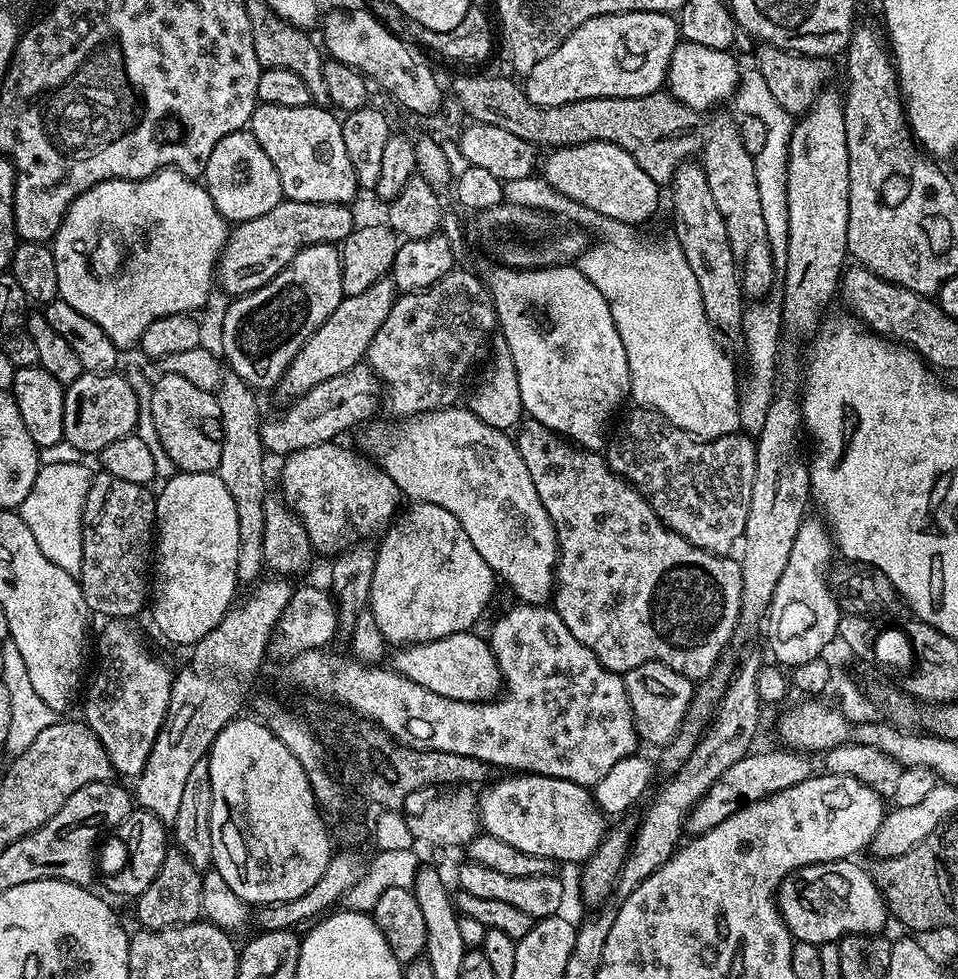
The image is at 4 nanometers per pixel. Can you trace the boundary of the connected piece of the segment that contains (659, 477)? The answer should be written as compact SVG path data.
M634 408L621 422L616 434L609 437L604 457L612 470L647 498L660 520L692 545L716 555L729 555L734 544L743 539L757 470L756 443L749 435L737 432L714 440L702 440L672 425L653 409Z

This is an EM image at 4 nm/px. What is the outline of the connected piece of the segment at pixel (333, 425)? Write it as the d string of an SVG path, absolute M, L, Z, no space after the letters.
M357 366L318 382L306 394L295 397L292 404L281 416L272 416L260 426L260 441L269 453L279 458L287 458L290 453L304 450L310 446L333 443L343 432L360 424L376 407L382 404L382 385L375 372L367 366Z

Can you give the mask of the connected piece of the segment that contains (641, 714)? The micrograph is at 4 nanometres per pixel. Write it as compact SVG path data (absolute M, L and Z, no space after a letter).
M646 662L642 666L634 666L634 670L623 673L623 677L628 701L632 707L632 716L636 720L637 737L643 743L645 740L646 743L657 744L657 746L669 744L680 733L680 728L684 725L688 715L688 707L694 695L693 681L678 674L678 670L670 670L670 666L666 666L662 662Z

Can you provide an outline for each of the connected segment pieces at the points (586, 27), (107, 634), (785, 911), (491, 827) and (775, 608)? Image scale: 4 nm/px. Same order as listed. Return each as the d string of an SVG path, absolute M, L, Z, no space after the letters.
M619 12L590 18L526 73L522 87L538 106L562 106L586 98L638 98L661 91L677 43L678 24L667 12Z
M112 618L100 632L100 637L95 637L96 656L94 652L94 664L96 660L96 673L92 676L92 685L88 688L88 697L84 700L84 713L82 719L90 730L102 742L106 754L112 763L113 773L129 778L140 775L140 771L146 766L146 758L150 758L150 750L160 733L160 727L164 725L164 719L168 716L170 706L170 690L172 689L173 669L168 669L154 653L148 649L144 636L135 628L133 621L128 618Z
M851 859L811 864L780 883L780 889L776 891L776 905L780 908L793 941L801 940L818 945L831 944L839 942L844 936L866 936L885 931L884 923L890 920L889 910L884 905L882 894L876 889L876 883L873 882L871 875L865 869L863 872L856 863L855 859Z
M535 774L509 776L485 787L484 793L483 791L479 793L479 827L494 838L502 838L502 842L507 842L526 854L544 856L553 862L561 860L564 864L579 865L589 860L594 850L603 842L606 831L606 817L596 804L595 795L585 785L553 776Z
M806 518L802 526L798 526L794 546L790 546L790 562L786 562L782 578L778 578L778 590L774 590L766 617L771 659L788 670L825 655L828 643L837 639L836 631L842 615L826 575L833 563L834 541L823 519L815 519Z

